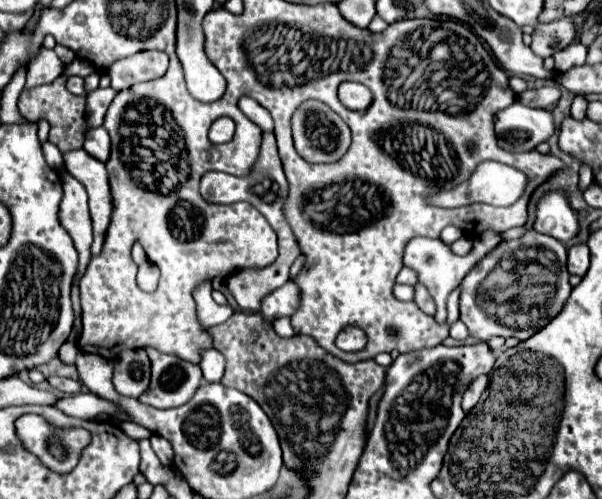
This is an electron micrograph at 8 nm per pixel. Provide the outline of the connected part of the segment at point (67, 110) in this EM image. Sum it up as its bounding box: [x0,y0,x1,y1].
[18,75,88,153]

